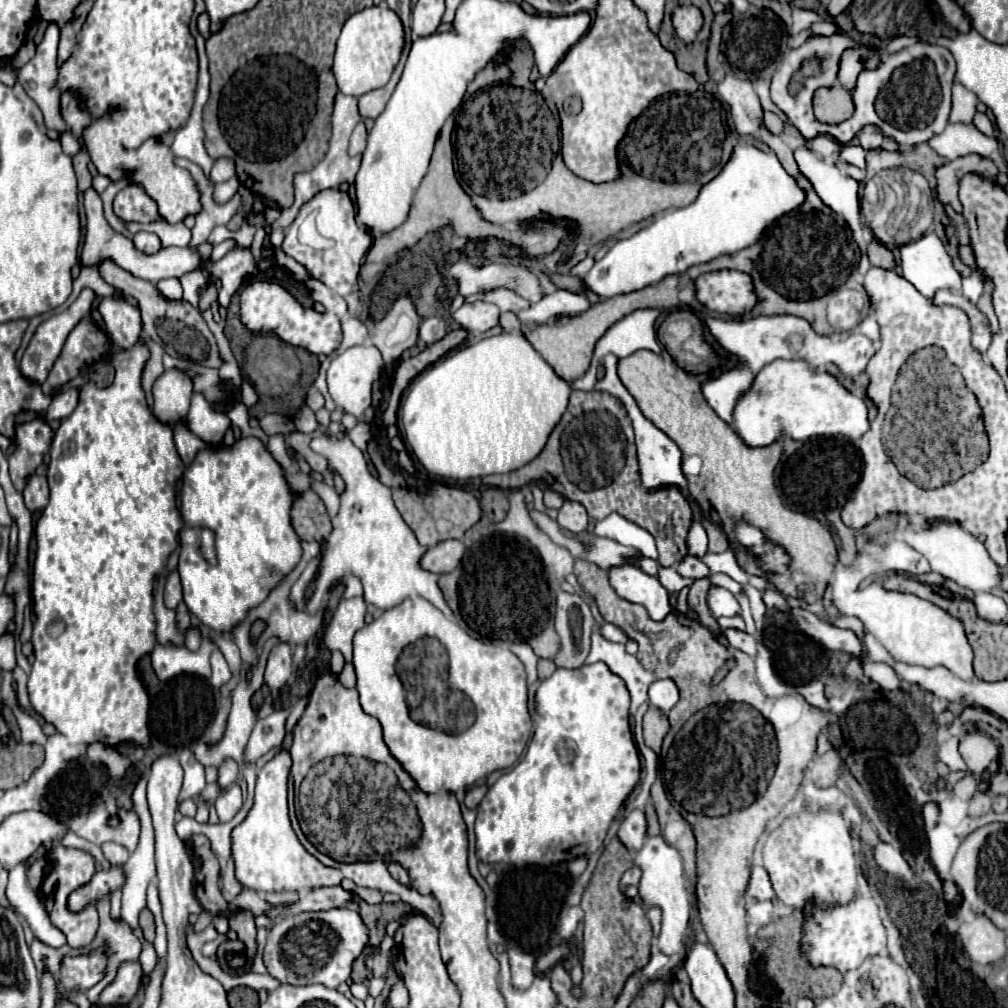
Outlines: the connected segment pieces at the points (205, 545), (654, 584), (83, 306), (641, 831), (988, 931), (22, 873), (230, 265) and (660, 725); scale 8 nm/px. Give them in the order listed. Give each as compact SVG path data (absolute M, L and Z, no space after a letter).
M202 529L200 537L200 553L208 563L216 561L216 551L214 551L214 533L210 529Z
M622 565L618 569L610 569L608 573L614 591L622 599L646 607L654 621L662 621L674 611L670 605L670 593L656 577L650 577L632 565Z
M84 289L84 291L80 293L80 297L78 297L64 313L52 315L48 321L44 321L44 323L38 327L38 331L34 333L34 337L32 337L28 349L26 349L24 357L22 357L22 363L20 363L20 371L22 371L22 375L24 375L30 383L42 385L42 383L46 381L46 377L48 377L48 373L50 373L50 369L52 369L52 365L54 365L54 361L56 361L56 357L58 357L58 353L60 353L60 349L62 349L66 337L68 337L68 333L74 329L74 325L76 325L80 319L84 319L84 317L90 313L92 301L94 301L94 291Z
M632 809L632 811L624 817L624 821L620 823L618 839L622 841L622 845L624 845L630 853L636 853L636 851L642 847L644 837L646 837L646 817L644 817L644 811Z
M976 915L972 921L962 923L958 935L964 945L964 951L976 963L994 963L1006 955L1006 933L998 929L986 915Z
M16 865L8 873L8 885L6 885L6 897L10 907L26 919L30 931L40 943L46 943L48 947L60 949L66 945L64 933L54 929L50 925L50 919L46 917L46 909L40 903L40 897L26 885L26 867Z
M248 247L246 249L232 249L220 261L216 261L212 265L206 261L206 271L214 273L216 279L220 279L220 285L222 285L220 305L222 307L228 307L230 297L242 287L242 283L256 277L256 273L258 273L256 263L254 263L254 255Z
M648 707L646 715L644 715L644 741L652 751L660 751L662 747L662 739L668 733L668 717L658 709L658 707Z

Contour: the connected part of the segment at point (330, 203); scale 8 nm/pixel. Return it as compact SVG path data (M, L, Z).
M326 189L326 193L318 193L314 201L306 203L300 209L298 217L286 231L282 251L288 257L296 259L300 265L304 265L310 277L322 281L338 295L348 295L356 289L358 269L366 251L370 249L370 243L370 233L356 223L356 209L348 193Z

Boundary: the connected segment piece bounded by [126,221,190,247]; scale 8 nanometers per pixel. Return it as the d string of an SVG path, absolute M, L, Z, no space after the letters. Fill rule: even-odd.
M152 221L152 223L126 223L126 229L130 235L136 235L138 231L148 231L156 233L162 241L162 247L186 247L190 243L190 229L182 225L166 225L164 221Z

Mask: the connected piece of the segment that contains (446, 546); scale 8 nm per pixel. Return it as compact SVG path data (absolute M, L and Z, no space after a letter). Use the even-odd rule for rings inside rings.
M456 539L442 541L436 547L430 547L420 557L420 567L430 573L448 573L450 569L454 569L454 565L458 565L464 551L466 547L462 541L456 541Z

